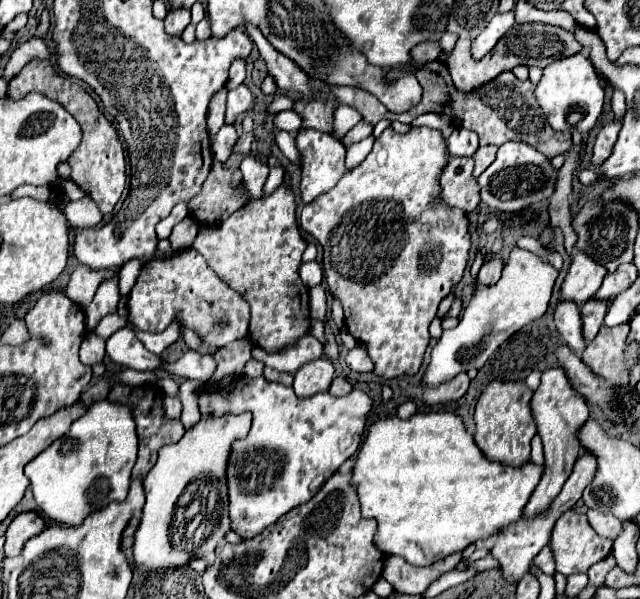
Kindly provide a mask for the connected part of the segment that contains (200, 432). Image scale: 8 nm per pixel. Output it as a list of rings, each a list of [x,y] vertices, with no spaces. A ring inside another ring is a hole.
[[[224,414],[224,416],[202,416],[192,428],[186,430],[186,434],[174,442],[168,444],[160,450],[156,466],[150,470],[150,474],[144,480],[144,494],[146,494],[146,504],[142,508],[142,520],[140,526],[134,534],[134,544],[132,544],[132,564],[134,570],[138,572],[150,572],[150,570],[160,570],[160,568],[178,568],[186,566],[190,560],[198,556],[208,556],[216,550],[216,546],[224,540],[226,532],[230,530],[230,516],[228,516],[228,506],[220,506],[220,524],[214,528],[214,532],[204,538],[204,542],[198,548],[186,550],[182,544],[172,544],[170,536],[170,526],[172,526],[172,514],[176,508],[176,500],[186,488],[186,484],[194,478],[218,478],[218,492],[220,496],[228,496],[228,482],[226,482],[226,470],[228,470],[228,460],[232,454],[232,446],[236,440],[242,440],[248,436],[252,422],[252,414]]]

